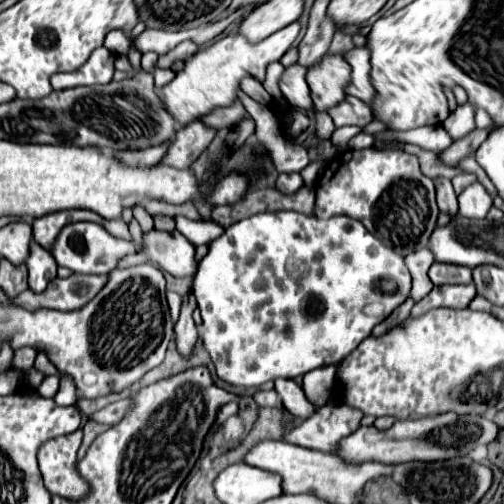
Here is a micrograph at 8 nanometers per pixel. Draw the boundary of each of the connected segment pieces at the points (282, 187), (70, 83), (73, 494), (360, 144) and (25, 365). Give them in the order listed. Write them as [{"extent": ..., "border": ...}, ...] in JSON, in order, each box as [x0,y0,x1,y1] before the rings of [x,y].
[{"extent":[277,173,303,193],"border":[[[281,173],[277,177],[277,189],[283,193],[295,193],[299,187],[303,187],[301,173]]]},{"extent":[51,47,115,89],"border":[[[99,47],[91,53],[87,63],[71,73],[55,73],[51,77],[53,89],[69,89],[79,85],[105,85],[113,79],[113,63],[115,53],[111,53],[107,47]]]},{"extent":[39,431,89,501],"border":[[[83,431],[57,437],[47,441],[43,449],[39,449],[39,469],[45,481],[45,487],[59,497],[81,501],[87,497],[89,487],[77,469],[77,451],[81,447]]]},{"extent":[349,133,375,149],"border":[[[359,133],[357,137],[353,137],[353,139],[351,139],[349,147],[351,147],[351,149],[365,149],[365,147],[373,147],[373,143],[375,143],[373,135],[367,135],[367,133]]]},{"extent":[15,349,37,371],"border":[[[19,349],[19,351],[15,351],[15,369],[19,369],[19,371],[31,369],[33,363],[35,363],[35,357],[37,357],[35,349]]]}]

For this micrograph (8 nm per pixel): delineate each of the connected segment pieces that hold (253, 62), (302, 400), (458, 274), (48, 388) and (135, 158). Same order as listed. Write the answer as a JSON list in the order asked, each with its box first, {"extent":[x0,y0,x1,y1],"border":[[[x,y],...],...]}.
[{"extent":[157,21,299,125],"border":[[[299,21],[289,23],[287,27],[275,31],[273,35],[269,35],[265,41],[259,41],[259,43],[251,43],[239,33],[227,35],[215,41],[211,47],[201,49],[193,57],[189,57],[185,61],[183,71],[179,71],[175,79],[169,85],[165,85],[157,97],[163,109],[179,125],[189,125],[191,121],[211,113],[215,107],[233,105],[235,101],[239,101],[237,91],[239,91],[239,83],[245,77],[245,73],[249,73],[251,77],[263,83],[265,67],[273,61],[279,61],[287,53],[287,49],[293,45],[297,35],[299,35]]]},{"extent":[274,379,315,421],"border":[[[293,379],[275,380],[274,389],[279,393],[285,409],[293,417],[305,421],[305,419],[309,419],[315,413],[315,407],[307,401],[302,387],[293,381]]]},{"extent":[429,263,471,285],"border":[[[433,263],[429,269],[429,279],[433,285],[445,285],[445,283],[471,283],[471,269],[461,265],[449,265],[449,263]]]},{"extent":[37,375,59,398],"border":[[[59,375],[45,376],[37,389],[39,395],[45,398],[53,398],[59,389]]]},{"extent":[115,141,171,165],"border":[[[165,141],[157,147],[147,147],[147,149],[125,149],[125,151],[117,151],[115,155],[121,159],[121,161],[127,161],[127,165],[155,165],[159,163],[167,149],[169,149],[171,141]]]}]

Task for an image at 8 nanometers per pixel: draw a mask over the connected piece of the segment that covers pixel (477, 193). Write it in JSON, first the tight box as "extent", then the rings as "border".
{"extent":[459,181,493,219],"border":[[[479,181],[465,187],[463,193],[459,195],[459,215],[467,219],[483,219],[491,205],[493,205],[491,195]]]}

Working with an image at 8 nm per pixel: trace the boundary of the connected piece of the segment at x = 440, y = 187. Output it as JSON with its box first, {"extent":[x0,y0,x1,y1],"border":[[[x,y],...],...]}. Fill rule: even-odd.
{"extent":[437,177,457,217],"border":[[[437,177],[437,205],[441,211],[449,211],[453,217],[457,215],[457,195],[445,177]]]}

